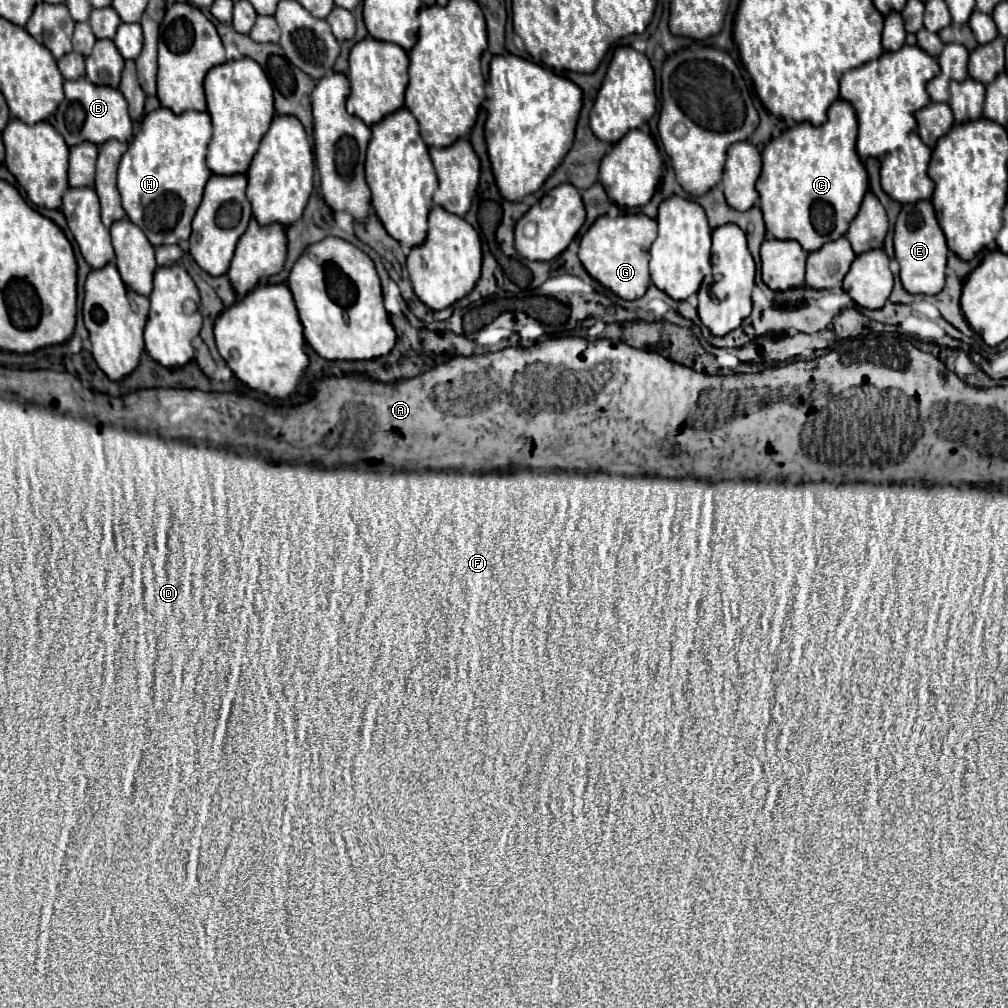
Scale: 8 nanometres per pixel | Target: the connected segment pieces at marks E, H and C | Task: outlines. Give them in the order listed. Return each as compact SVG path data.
M930 200L902 206L894 230L894 252L900 264L900 280L908 294L936 294L944 288L948 246Z
M158 108L144 116L140 132L124 152L118 166L122 208L152 246L178 244L190 238L190 222L202 202L204 184L212 176L206 166L210 138L212 122L208 112L184 112L176 116L168 108Z
M836 100L830 106L828 120L822 126L802 122L766 144L762 152L764 166L756 182L756 190L760 192L760 210L764 214L766 230L774 234L774 238L796 240L804 248L804 252L816 252L822 248L822 244L838 240L846 234L868 190L868 174L856 154L856 132L858 122L852 106L844 100Z

